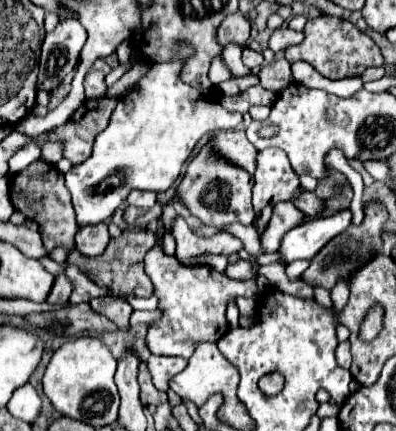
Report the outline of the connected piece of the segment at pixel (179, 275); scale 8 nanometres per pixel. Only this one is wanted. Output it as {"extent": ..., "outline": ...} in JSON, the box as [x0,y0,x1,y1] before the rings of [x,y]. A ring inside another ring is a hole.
{"extent":[145,246,259,358],"outline":[[[153,246],[145,256],[145,274],[151,278],[155,296],[159,298],[159,308],[163,308],[163,318],[149,326],[147,346],[151,354],[161,356],[181,356],[189,358],[201,342],[217,342],[229,328],[225,320],[225,310],[229,300],[241,294],[259,294],[255,276],[259,270],[257,256],[249,260],[253,278],[233,280],[225,274],[213,270],[211,266],[185,266],[175,258],[163,254],[159,246]]]}

